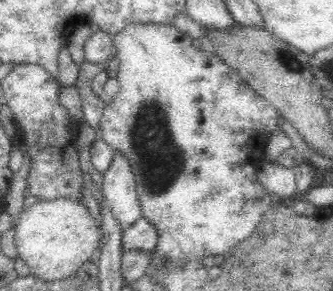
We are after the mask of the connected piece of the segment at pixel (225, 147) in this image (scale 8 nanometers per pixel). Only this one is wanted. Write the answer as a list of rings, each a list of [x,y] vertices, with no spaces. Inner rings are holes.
[[[131,23],[125,29],[117,31],[114,37],[115,50],[119,57],[120,66],[116,75],[120,87],[112,102],[105,105],[99,132],[101,139],[114,150],[125,154],[129,165],[136,178],[136,191],[141,203],[142,217],[149,220],[158,231],[157,245],[154,248],[155,258],[167,260],[170,265],[185,265],[189,260],[203,260],[209,256],[223,255],[233,249],[235,245],[247,240],[253,235],[255,227],[262,221],[262,216],[277,202],[282,201],[279,196],[268,193],[267,189],[259,183],[255,175],[255,167],[264,157],[264,145],[266,139],[277,126],[277,120],[281,116],[268,101],[265,101],[251,86],[229,65],[223,63],[217,55],[208,53],[203,49],[197,49],[193,45],[193,37],[177,29],[172,23]]]

